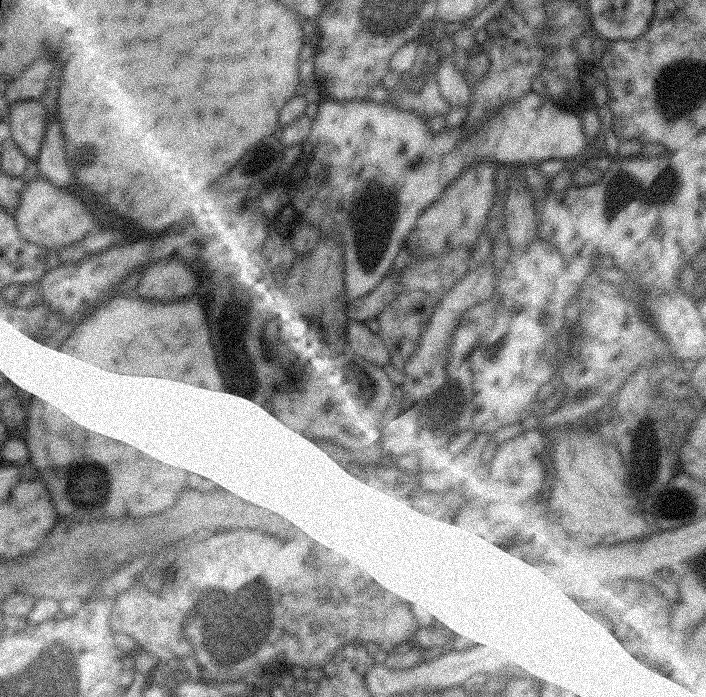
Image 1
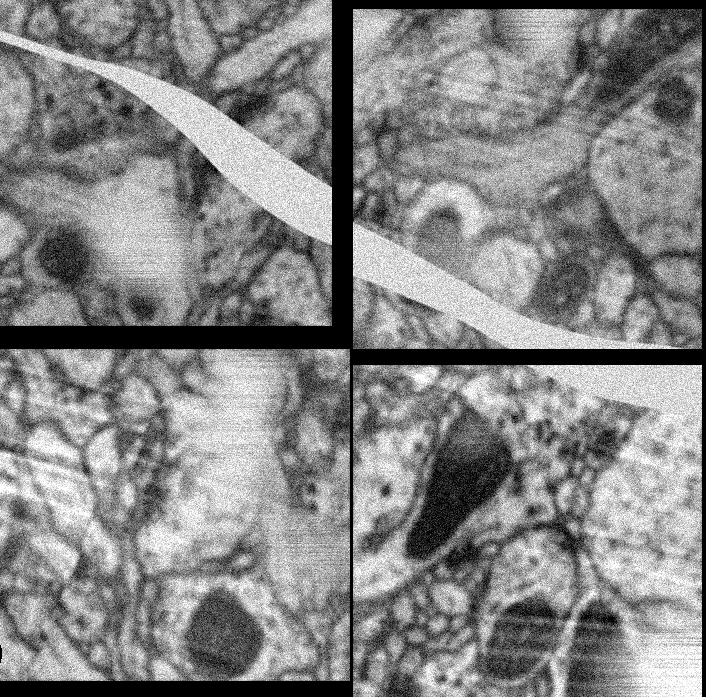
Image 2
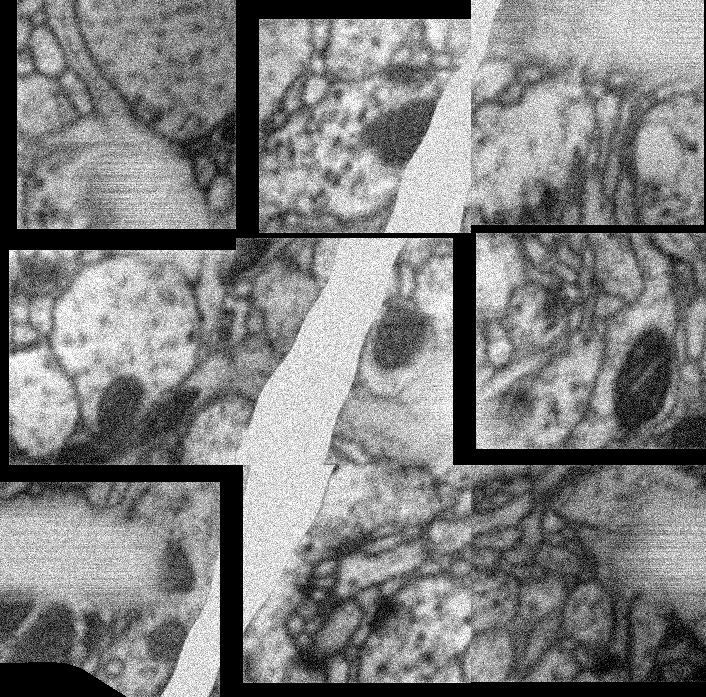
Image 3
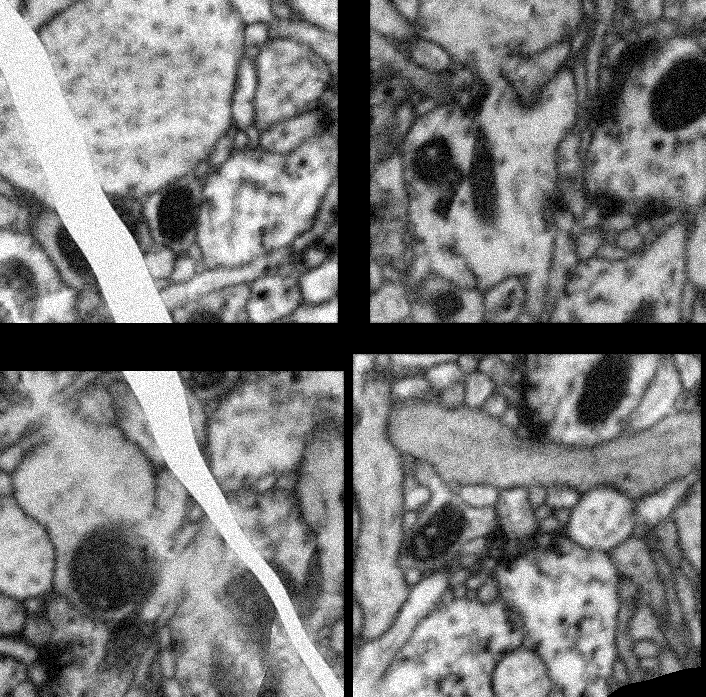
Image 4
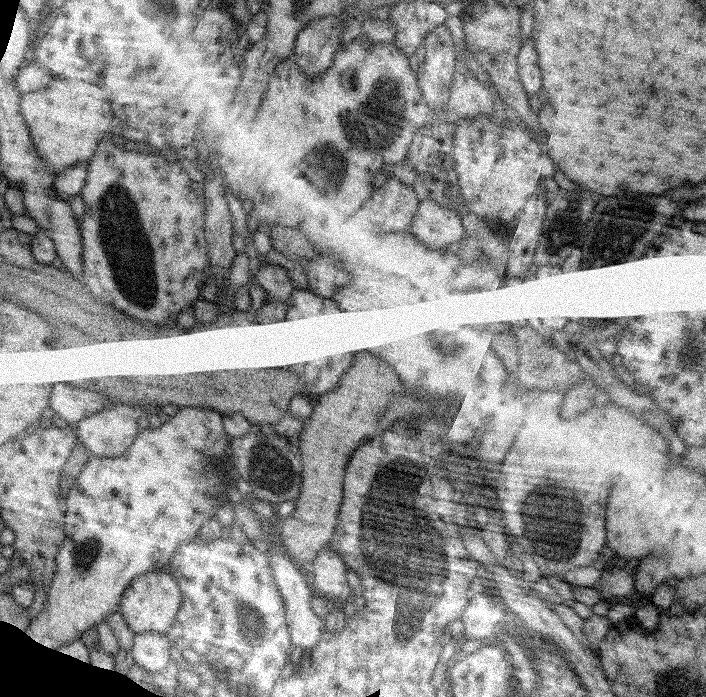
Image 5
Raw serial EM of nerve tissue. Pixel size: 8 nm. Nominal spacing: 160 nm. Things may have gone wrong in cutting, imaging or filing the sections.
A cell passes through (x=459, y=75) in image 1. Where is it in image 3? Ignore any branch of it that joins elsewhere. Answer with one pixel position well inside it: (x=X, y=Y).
(x=436, y=24)

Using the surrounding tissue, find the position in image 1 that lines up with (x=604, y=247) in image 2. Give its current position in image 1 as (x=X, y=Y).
(x=233, y=330)

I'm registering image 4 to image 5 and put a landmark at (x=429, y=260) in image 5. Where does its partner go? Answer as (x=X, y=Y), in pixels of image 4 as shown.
(x=310, y=313)

